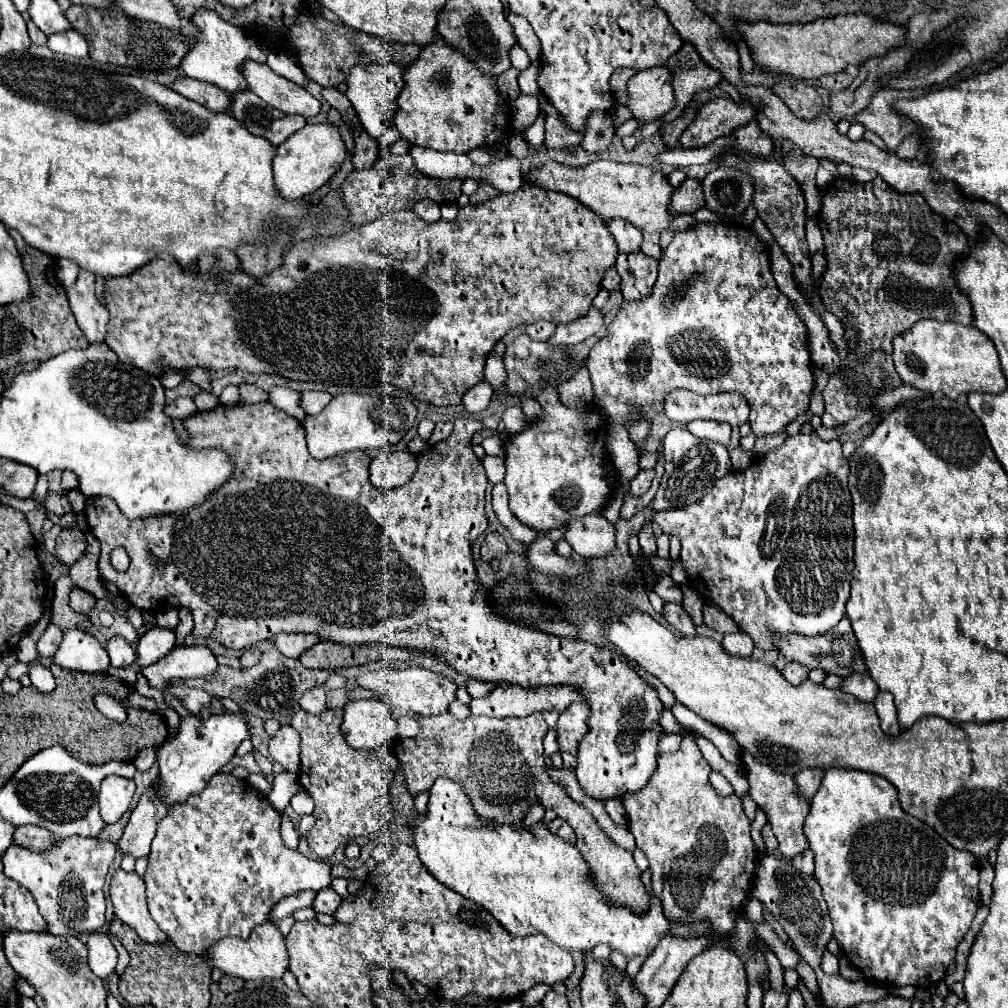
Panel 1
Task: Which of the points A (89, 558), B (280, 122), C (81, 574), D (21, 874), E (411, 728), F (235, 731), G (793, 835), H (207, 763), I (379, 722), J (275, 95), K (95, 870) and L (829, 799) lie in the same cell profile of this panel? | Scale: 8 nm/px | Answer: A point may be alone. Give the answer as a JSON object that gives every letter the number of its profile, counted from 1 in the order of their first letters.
{"A":1,"B":2,"C":1,"D":3,"E":4,"F":5,"G":6,"H":5,"I":7,"J":8,"K":3,"L":9}

